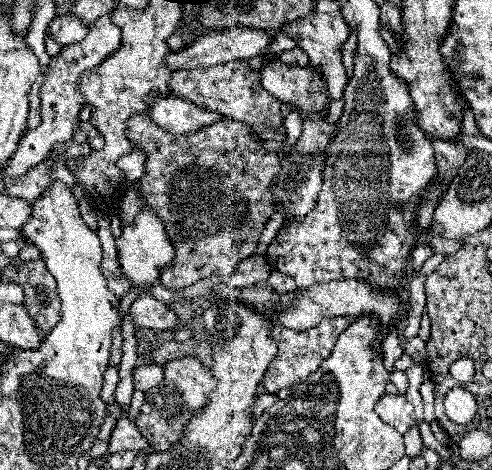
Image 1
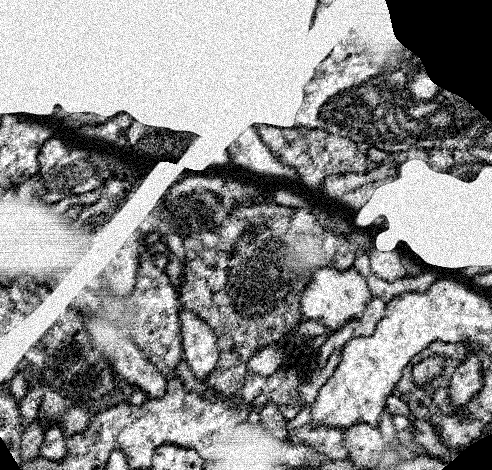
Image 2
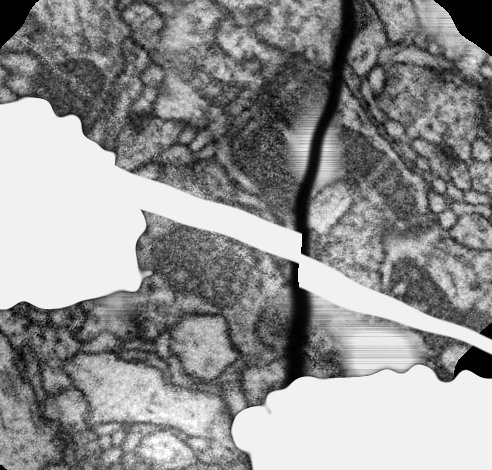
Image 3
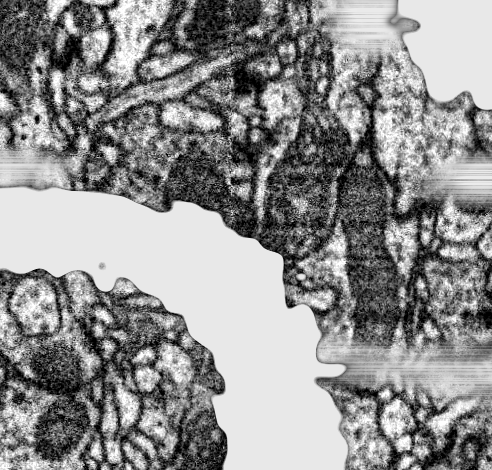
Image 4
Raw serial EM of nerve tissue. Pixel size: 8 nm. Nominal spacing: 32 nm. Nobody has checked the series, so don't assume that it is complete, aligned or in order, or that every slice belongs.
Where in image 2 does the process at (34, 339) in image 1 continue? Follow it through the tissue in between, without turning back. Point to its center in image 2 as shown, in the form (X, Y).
(466, 381)

